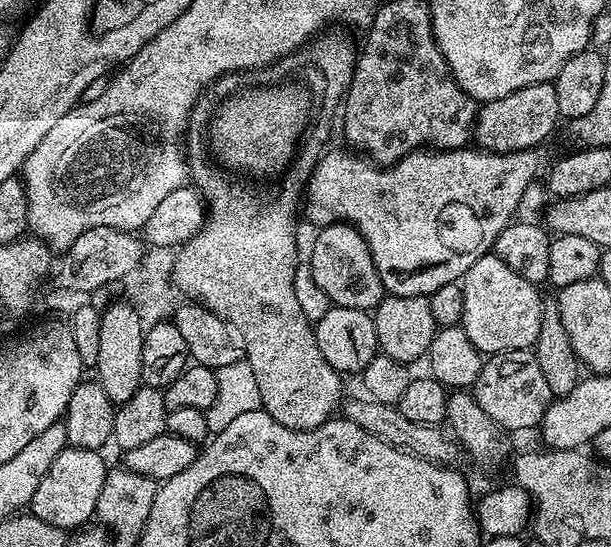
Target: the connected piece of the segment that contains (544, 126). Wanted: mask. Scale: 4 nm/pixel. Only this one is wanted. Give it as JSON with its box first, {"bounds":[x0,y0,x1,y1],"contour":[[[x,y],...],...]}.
{"bounds":[475,82,559,152],"contour":[[[552,82],[532,84],[507,94],[507,98],[484,101],[477,112],[475,140],[486,152],[528,152],[543,143],[557,123],[559,102],[555,99],[555,86]]]}

